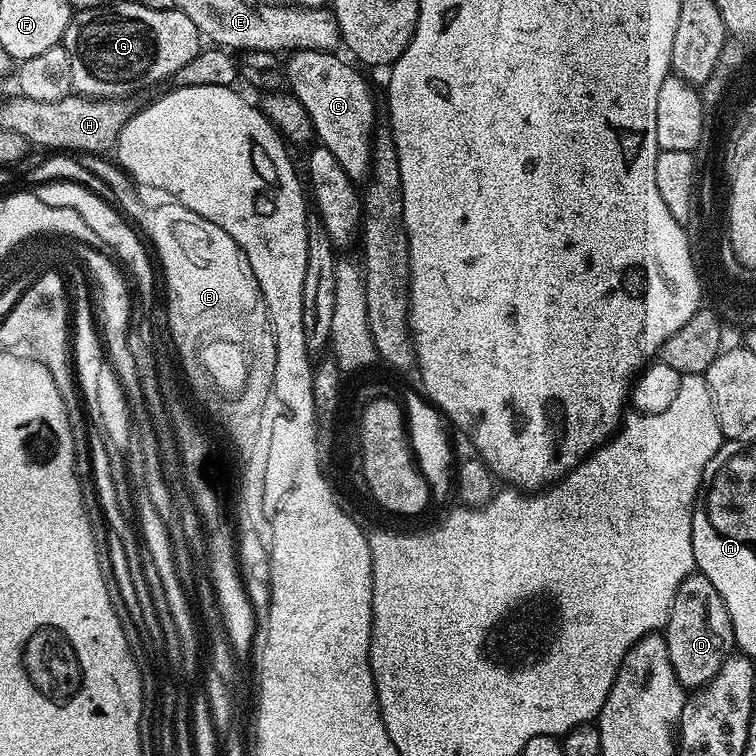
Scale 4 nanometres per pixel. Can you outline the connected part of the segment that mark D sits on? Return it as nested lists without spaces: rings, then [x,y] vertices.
[[[698,570],[686,577],[678,588],[678,594],[674,594],[674,606],[666,625],[666,639],[674,672],[686,690],[703,688],[714,678],[714,674],[718,674],[718,670],[722,670],[722,662],[733,655],[736,639],[726,602],[722,602],[722,594],[718,594],[714,582]]]

